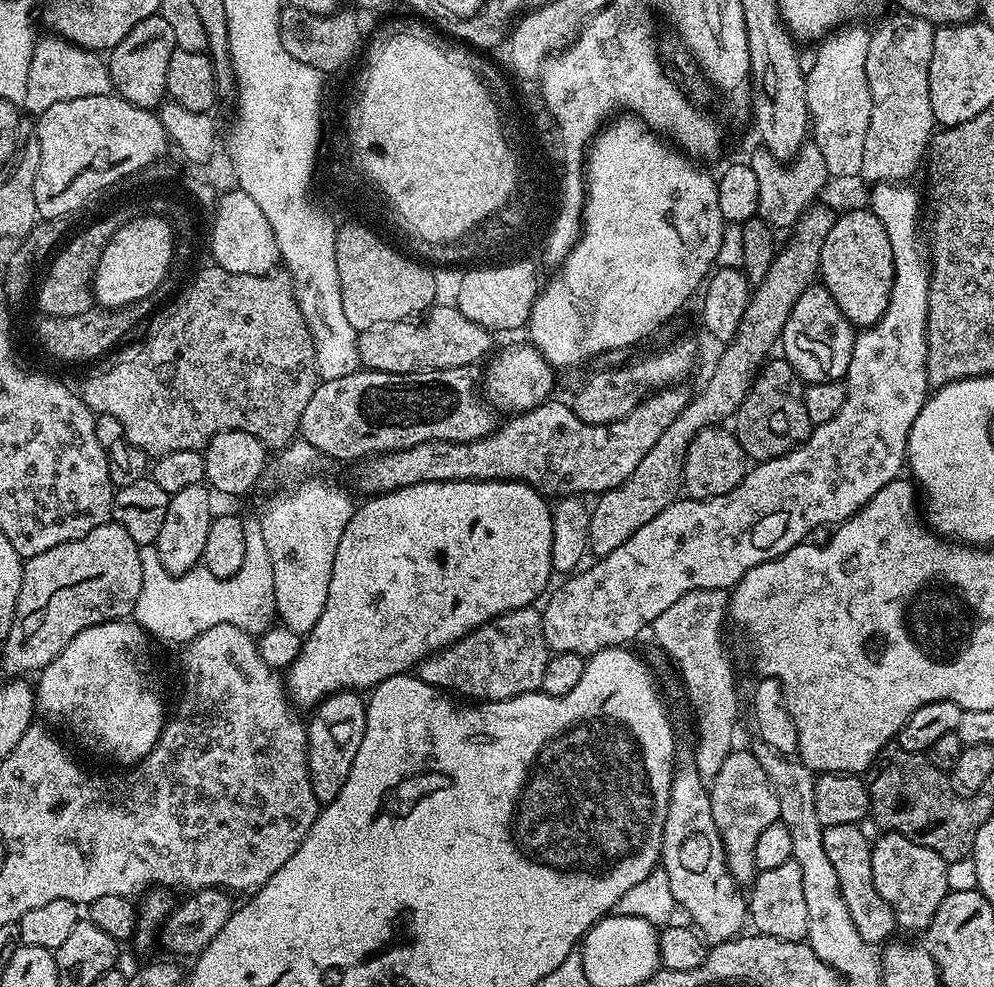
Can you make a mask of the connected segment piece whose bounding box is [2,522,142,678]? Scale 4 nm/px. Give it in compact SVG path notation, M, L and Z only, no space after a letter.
M115 522L99 524L94 526L94 530L90 530L86 534L82 534L82 538L74 538L70 542L62 542L58 546L54 546L50 550L45 550L43 554L34 554L24 560L24 573L22 574L22 586L18 594L18 602L16 603L16 613L12 619L12 625L8 631L8 637L2 642L4 648L4 672L8 678L28 678L33 674L39 673L50 662L54 662L54 658L58 658L58 654L62 654L62 650L66 650L66 646L70 646L70 642L74 638L74 634L82 634L82 630L86 630L90 626L98 626L102 622L110 622L111 620L122 620L133 615L135 603L138 600L138 594L142 589L142 565L139 558L139 550L141 545L134 542L134 538L130 538L130 534L126 534L126 530L122 530L122 526Z

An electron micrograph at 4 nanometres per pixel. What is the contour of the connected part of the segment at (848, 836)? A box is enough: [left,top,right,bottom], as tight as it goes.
[822,824,897,946]

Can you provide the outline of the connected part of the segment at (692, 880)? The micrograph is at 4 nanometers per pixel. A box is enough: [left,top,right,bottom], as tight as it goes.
[660,764,748,943]

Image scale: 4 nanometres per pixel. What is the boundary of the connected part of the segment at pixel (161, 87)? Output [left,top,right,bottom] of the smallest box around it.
[106,14,176,109]

